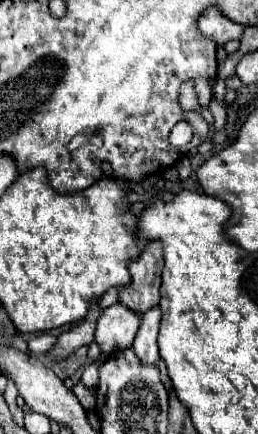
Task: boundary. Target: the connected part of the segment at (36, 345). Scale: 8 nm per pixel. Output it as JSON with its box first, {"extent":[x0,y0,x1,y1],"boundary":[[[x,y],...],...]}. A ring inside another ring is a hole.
{"extent":[28,333,57,353],"boundary":[[[42,333],[33,337],[28,342],[28,349],[34,353],[44,353],[49,351],[56,341],[57,337],[48,333]]]}

